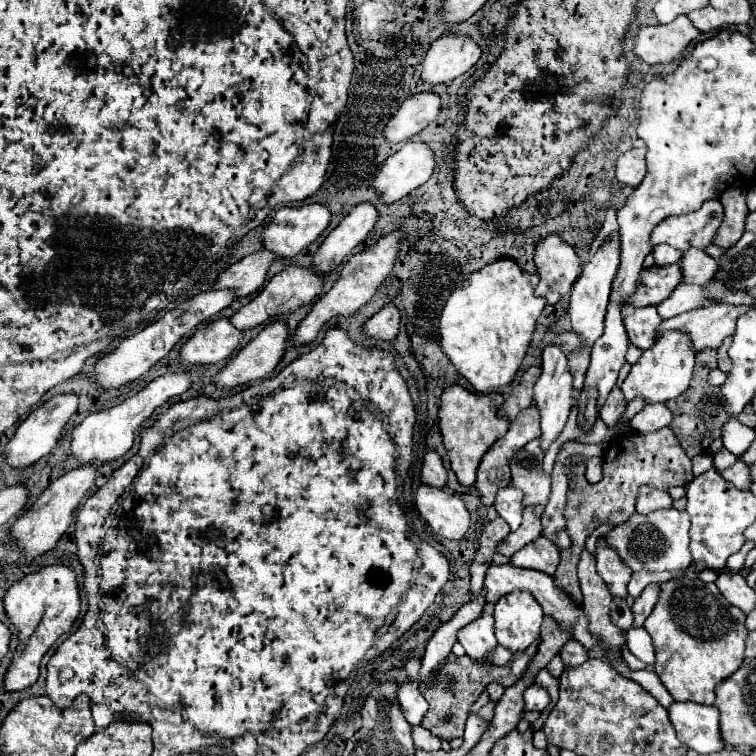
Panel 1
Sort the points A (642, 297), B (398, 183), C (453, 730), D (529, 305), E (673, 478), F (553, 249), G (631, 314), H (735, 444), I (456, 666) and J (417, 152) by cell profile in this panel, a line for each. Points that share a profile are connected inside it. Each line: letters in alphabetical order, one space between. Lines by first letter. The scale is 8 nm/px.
A
B J
C I
D
E
F
G
H

